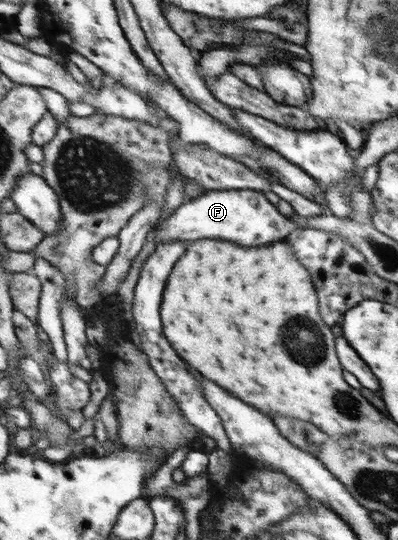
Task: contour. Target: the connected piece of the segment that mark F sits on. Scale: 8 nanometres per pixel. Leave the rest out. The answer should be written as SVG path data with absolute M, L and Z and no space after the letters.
M208 190L203 195L200 194L193 200L186 200L172 212L169 217L162 216L155 225L155 242L165 243L169 240L200 240L200 238L222 238L222 240L232 240L242 246L264 246L270 242L280 242L298 227L302 227L297 222L290 220L278 212L276 205L272 204L266 196L264 190Z

